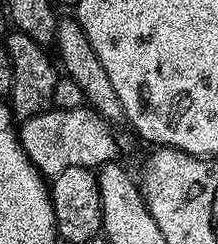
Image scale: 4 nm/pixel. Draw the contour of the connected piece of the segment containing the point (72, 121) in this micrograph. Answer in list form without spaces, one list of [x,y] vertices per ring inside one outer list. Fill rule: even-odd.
[[[51,107],[45,113],[27,117],[18,129],[18,141],[28,159],[37,167],[42,176],[52,179],[68,167],[84,167],[97,170],[119,155],[118,141],[104,118],[89,107],[79,109],[58,109]]]

